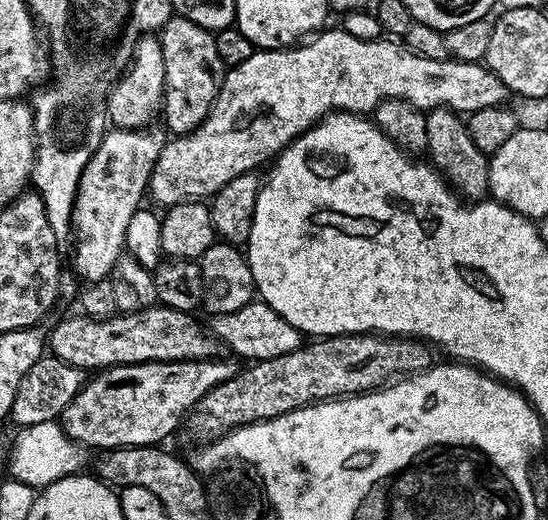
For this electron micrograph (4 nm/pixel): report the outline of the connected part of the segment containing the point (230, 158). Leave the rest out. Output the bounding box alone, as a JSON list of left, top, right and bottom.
[149,28,509,208]

